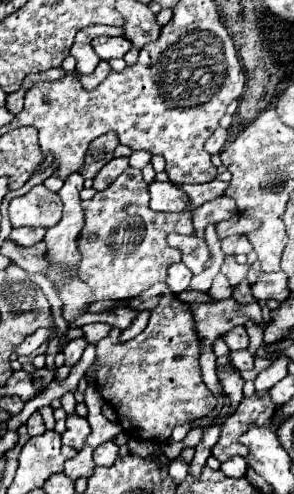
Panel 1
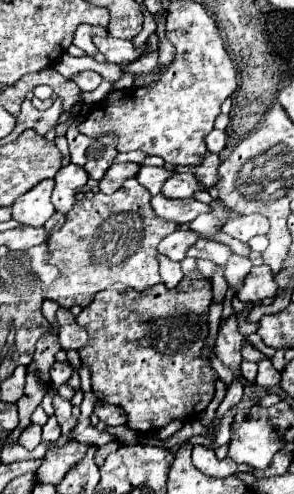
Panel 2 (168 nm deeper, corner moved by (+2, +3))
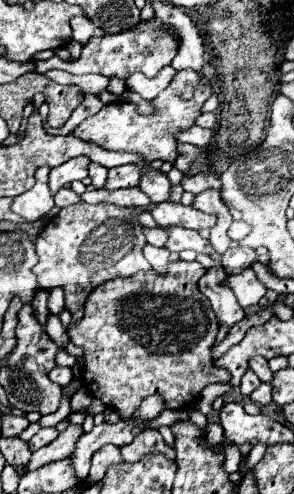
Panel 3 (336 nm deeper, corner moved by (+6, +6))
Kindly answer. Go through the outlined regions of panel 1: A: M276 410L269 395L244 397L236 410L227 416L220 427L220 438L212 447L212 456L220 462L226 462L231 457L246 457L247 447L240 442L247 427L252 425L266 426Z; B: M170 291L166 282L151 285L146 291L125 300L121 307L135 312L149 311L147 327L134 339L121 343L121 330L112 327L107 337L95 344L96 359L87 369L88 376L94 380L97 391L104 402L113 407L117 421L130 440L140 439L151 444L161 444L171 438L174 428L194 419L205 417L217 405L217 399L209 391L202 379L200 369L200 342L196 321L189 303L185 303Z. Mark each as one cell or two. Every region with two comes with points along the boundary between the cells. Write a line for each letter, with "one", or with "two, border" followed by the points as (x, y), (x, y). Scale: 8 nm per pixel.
A: one
B: one

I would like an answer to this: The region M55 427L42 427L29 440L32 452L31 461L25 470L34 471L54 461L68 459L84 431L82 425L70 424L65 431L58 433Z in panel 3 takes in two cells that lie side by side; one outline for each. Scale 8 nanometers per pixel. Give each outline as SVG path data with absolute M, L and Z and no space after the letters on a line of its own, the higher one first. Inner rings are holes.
M70 424L65 431L59 433L55 441L52 441L46 447L42 447L42 449L32 452L31 461L26 465L25 470L34 471L54 461L68 459L83 434L81 424Z
M42 427L28 442L31 452L42 449L42 447L46 447L49 443L55 441L59 435L57 431L55 427Z

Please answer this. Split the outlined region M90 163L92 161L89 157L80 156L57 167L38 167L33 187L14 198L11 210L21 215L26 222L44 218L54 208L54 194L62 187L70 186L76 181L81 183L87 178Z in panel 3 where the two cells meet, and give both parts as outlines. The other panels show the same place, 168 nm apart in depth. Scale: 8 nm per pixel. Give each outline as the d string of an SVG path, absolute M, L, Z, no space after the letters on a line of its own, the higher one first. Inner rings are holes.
M80 156L51 168L48 184L52 194L56 194L62 187L70 186L73 182L81 183L81 181L88 177L90 163L92 161L89 160L89 157Z
M47 165L38 167L33 187L14 198L11 210L26 222L44 218L54 208L54 194L48 184L49 172L51 168Z

